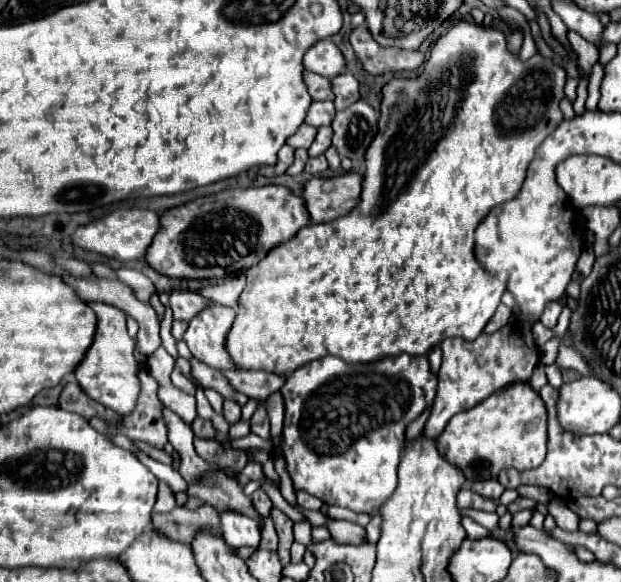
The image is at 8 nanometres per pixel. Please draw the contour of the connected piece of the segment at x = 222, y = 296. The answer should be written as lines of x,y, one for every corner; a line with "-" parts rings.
235,277
235,279
227,279
219,285
211,285
211,287
201,287
199,293
207,299
211,299
213,303
219,305
227,305
227,307
235,307
237,299
241,295
241,291
245,289
245,277

